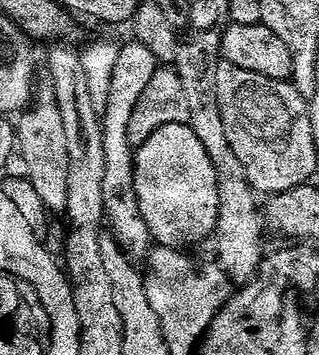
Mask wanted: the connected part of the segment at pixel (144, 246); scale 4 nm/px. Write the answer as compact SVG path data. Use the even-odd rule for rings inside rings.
M131 40L129 44L120 45L120 55L113 67L113 82L110 85L109 100L103 119L103 139L105 140L105 177L103 177L103 199L105 199L105 226L132 260L146 259L153 249L153 239L149 232L149 224L145 224L145 216L141 216L141 200L137 200L137 180L135 179L135 151L136 147L129 144L129 119L137 109L137 100L141 100L145 88L149 88L149 80L161 69L161 63L145 48L145 44Z

